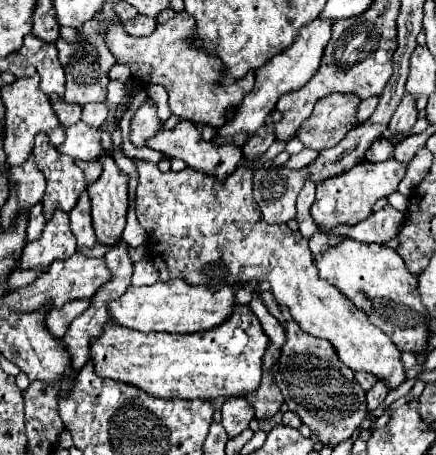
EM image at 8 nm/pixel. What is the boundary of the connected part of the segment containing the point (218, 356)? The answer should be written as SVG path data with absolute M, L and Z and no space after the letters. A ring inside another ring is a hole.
M235 306L233 316L223 322L223 326L215 330L207 330L203 334L139 334L135 330L123 330L123 326L115 326L115 322L107 320L103 326L103 334L91 342L91 362L95 366L97 376L111 378L117 382L131 384L155 398L185 398L185 400L213 400L219 396L247 396L257 390L261 382L261 358L267 350L269 338L261 330L257 316L249 306Z

